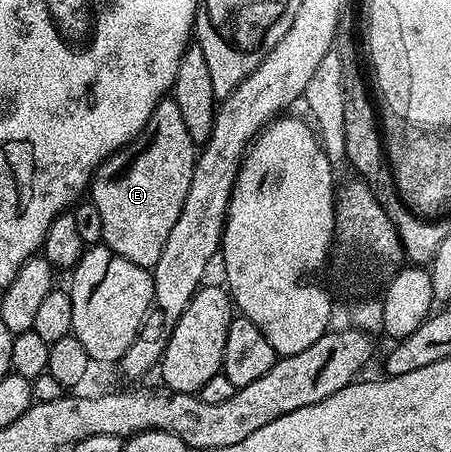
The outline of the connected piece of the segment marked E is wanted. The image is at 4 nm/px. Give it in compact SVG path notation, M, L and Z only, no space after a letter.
M162 98L153 107L144 128L124 148L114 152L104 164L99 165L89 181L87 196L95 210L99 210L99 236L105 247L127 258L127 262L135 262L135 266L140 268L151 270L155 262L159 262L159 254L163 254L163 242L167 242L167 234L179 216L183 198L187 196L197 153L195 142L181 121L177 103L171 98Z

